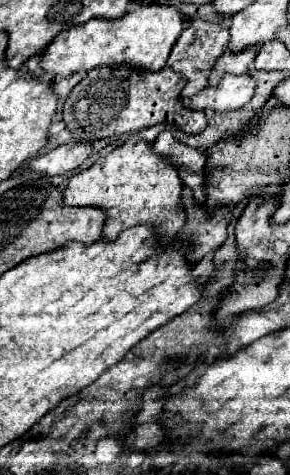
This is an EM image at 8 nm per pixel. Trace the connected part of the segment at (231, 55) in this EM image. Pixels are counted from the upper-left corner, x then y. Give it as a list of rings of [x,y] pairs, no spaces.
[[[229,48],[217,58],[211,74],[209,84],[217,84],[223,74],[245,74],[249,72],[249,64],[255,60],[257,48],[245,48],[241,52],[229,52]]]

